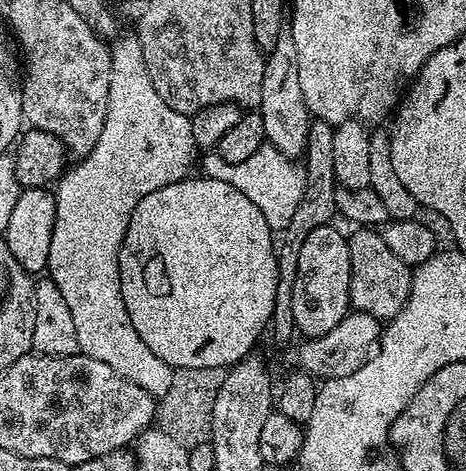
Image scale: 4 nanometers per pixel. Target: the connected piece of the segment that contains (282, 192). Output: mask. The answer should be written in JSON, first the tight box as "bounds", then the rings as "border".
{"bounds":[208,145,305,233],"border":[[[268,145],[255,149],[247,161],[232,163],[223,161],[215,153],[210,154],[208,178],[215,181],[227,181],[227,185],[235,185],[243,197],[247,197],[263,213],[267,225],[275,233],[283,233],[287,225],[291,225],[291,217],[295,217],[295,209],[299,209],[299,201],[303,197],[305,184],[305,168],[296,159],[289,159],[279,149]]]}

